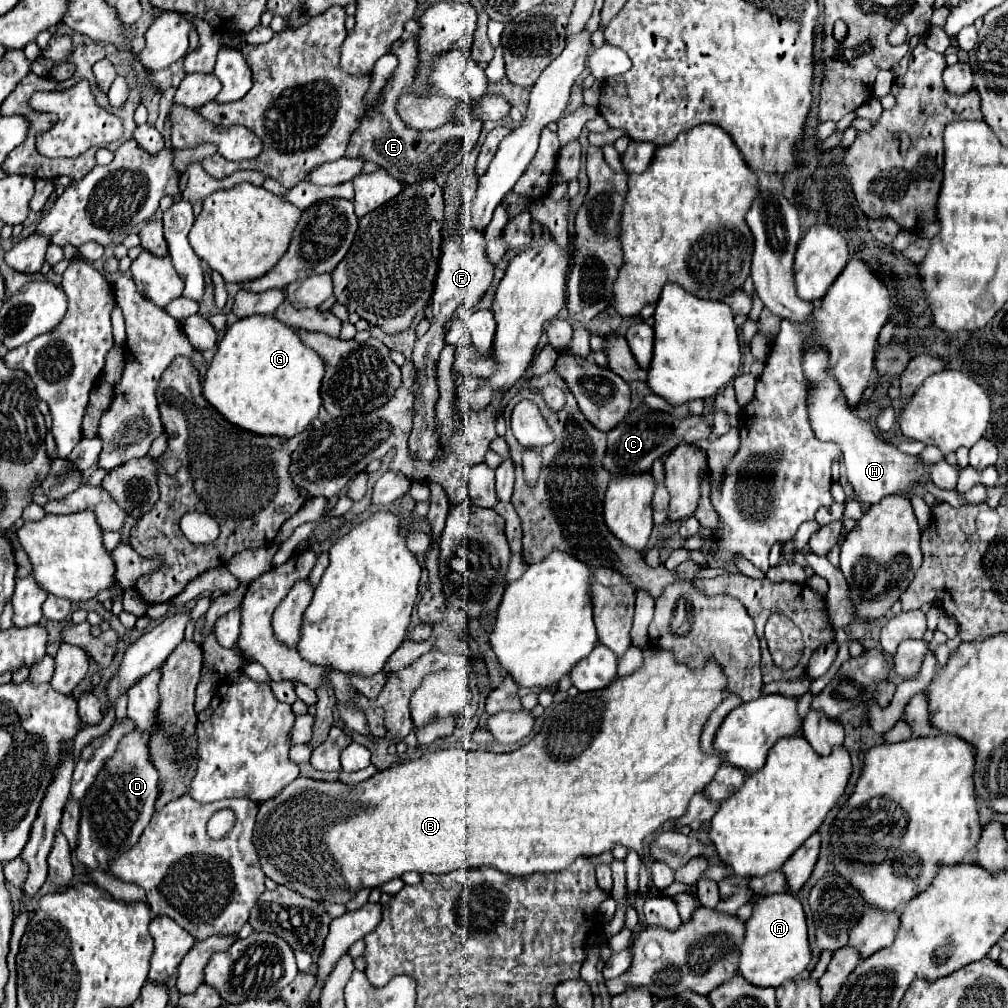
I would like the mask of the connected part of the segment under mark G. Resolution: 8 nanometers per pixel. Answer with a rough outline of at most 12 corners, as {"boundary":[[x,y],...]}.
{"boundary":[[272,316],[228,328],[202,396],[292,438],[322,406],[322,358]]}

